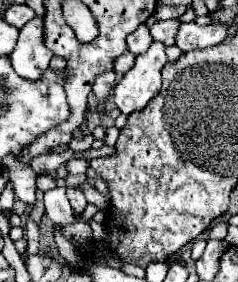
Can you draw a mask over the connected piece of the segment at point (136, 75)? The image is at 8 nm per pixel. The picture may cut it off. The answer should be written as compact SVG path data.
M155 41L151 47L135 57L135 67L129 69L113 89L113 103L123 115L145 109L145 105L161 89L161 69L167 63L165 45Z

